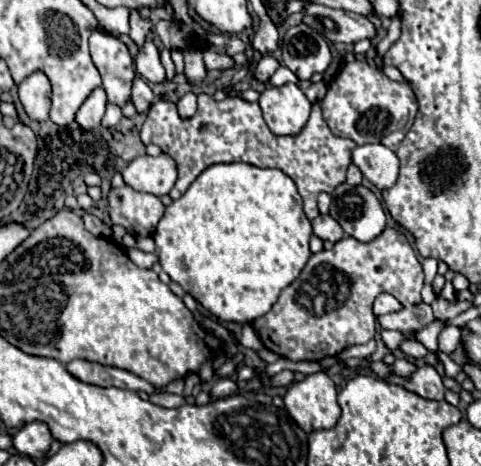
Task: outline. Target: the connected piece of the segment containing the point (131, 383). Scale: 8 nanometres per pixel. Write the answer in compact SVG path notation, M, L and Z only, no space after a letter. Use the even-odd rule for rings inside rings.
M72 360L66 364L66 370L76 376L78 380L94 386L116 386L116 388L128 388L134 392L146 392L146 394L158 394L166 392L164 388L156 388L150 382L142 380L140 376L114 368L114 366L104 366L98 362L88 362L88 360Z

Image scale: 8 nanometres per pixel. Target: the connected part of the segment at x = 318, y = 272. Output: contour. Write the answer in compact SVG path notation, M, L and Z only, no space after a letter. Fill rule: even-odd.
M386 228L376 240L368 244L360 244L358 240L346 236L340 242L336 242L332 250L322 250L318 254L312 254L298 280L294 280L288 288L280 292L280 298L272 306L272 310L262 318L256 318L252 322L252 328L260 336L262 344L282 358L288 358L292 362L324 360L328 356L340 354L348 346L366 344L376 336L376 316L372 312L372 304L374 298L386 286L388 286L388 294L396 296L406 308L422 300L420 290L424 286L424 272L408 238L394 228Z

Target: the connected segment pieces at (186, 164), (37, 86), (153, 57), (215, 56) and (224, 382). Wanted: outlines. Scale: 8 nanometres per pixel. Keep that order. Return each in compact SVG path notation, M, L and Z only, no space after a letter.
M198 94L198 112L192 118L180 118L174 102L154 102L150 112L142 124L140 138L144 144L156 144L168 156L172 156L178 164L178 180L170 190L170 198L178 200L188 186L198 178L202 170L212 164L230 164L230 162L246 162L256 168L278 168L288 174L304 200L304 214L308 220L318 216L316 196L320 192L332 192L336 186L346 182L346 170L350 166L350 154L354 150L354 142L348 138L334 136L322 118L322 110L318 104L312 106L312 116L308 124L302 128L300 136L274 136L264 118L258 102L246 102L242 98L226 98L222 102L214 100L214 96Z
M32 72L18 84L18 94L24 110L32 120L48 120L50 84L44 72Z
M146 42L144 48L140 48L138 52L138 58L136 58L136 66L138 66L138 72L144 80L152 82L152 84L160 84L166 80L166 74L164 74L164 66L160 64L160 56L158 56L158 50L152 42Z
M206 50L204 52L204 64L206 64L208 70L224 70L224 68L230 68L232 66L232 60L228 56L224 56L224 54Z
M219 378L211 389L211 396L214 399L226 397L237 393L239 390L237 383L230 378Z

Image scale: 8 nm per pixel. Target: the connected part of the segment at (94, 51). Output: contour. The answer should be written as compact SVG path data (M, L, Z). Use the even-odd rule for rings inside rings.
M94 30L90 36L90 54L102 76L102 88L108 94L108 102L122 106L130 100L132 80L136 76L126 44L108 32Z

